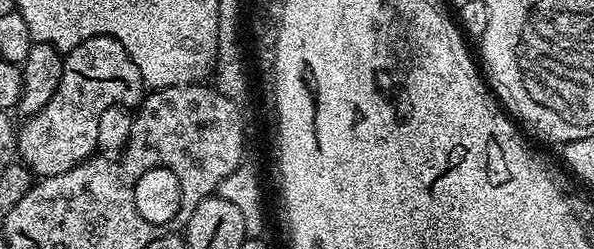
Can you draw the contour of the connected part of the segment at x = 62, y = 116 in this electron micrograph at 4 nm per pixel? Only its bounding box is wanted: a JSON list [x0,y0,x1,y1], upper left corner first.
[16,37,146,178]

